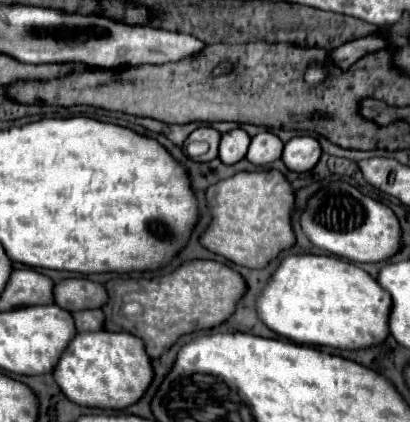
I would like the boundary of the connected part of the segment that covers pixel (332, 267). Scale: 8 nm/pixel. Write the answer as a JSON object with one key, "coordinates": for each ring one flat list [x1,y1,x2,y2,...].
{"coordinates":[[334,256,284,258,260,294,256,308,270,330,296,344,360,350,382,344,390,334,390,294,368,272]]}

